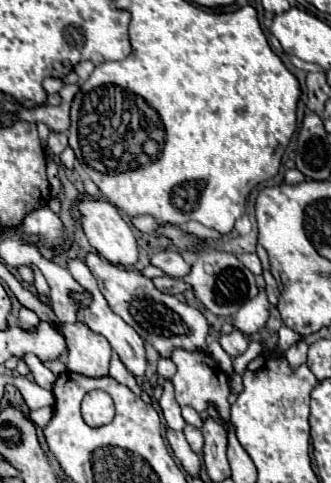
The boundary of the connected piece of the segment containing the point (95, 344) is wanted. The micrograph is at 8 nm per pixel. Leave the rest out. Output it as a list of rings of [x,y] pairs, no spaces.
[[[75,322],[75,326],[59,328],[59,332],[67,340],[69,372],[95,376],[95,378],[109,374],[111,348],[107,342],[103,342],[103,338],[95,338],[95,334],[83,322]]]

